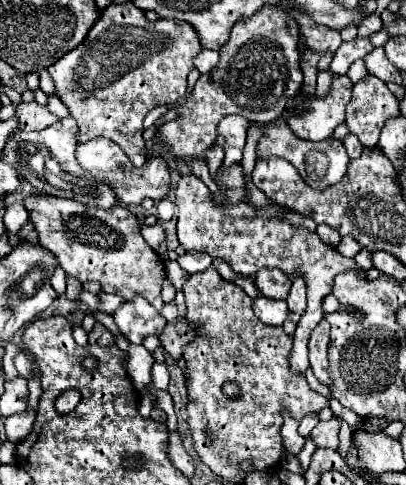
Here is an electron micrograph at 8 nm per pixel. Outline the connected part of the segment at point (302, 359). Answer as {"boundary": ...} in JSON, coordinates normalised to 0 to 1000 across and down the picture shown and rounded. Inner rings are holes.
{"boundary":[[[446,365],[431,390],[436,402],[436,489],[441,505],[456,518],[500,518],[520,530],[549,534],[569,546],[569,555],[603,571],[628,571],[633,559],[663,551],[663,555],[692,555],[712,571],[736,567],[751,579],[756,592],[756,641],[732,666],[727,678],[727,707],[722,728],[712,736],[727,769],[751,769],[761,757],[756,740],[756,699],[761,687],[781,674],[781,666],[796,654],[796,629],[791,621],[800,608],[820,596],[820,575],[835,563],[874,559],[889,575],[904,575],[904,559],[889,555],[869,534],[845,530],[825,509],[800,505],[781,480],[756,476],[751,468],[727,468],[697,452],[682,456],[574,456],[564,447],[544,447],[534,439],[534,427],[520,419],[515,390],[500,373],[485,365]]]}

